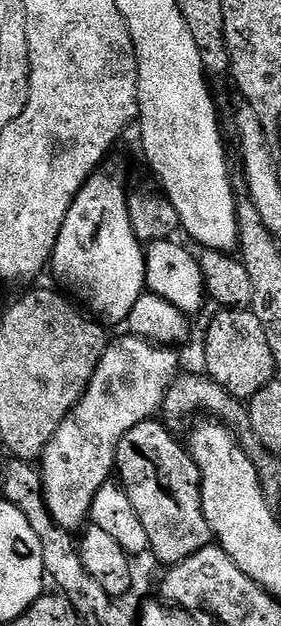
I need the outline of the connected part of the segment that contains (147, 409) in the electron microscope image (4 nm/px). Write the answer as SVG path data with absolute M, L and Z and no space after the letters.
M126 338L117 340L112 347L104 346L101 361L78 403L63 418L41 456L45 510L51 522L67 533L78 532L88 522L97 489L115 471L115 454L121 437L129 429L148 422L154 416L151 414L160 410L167 388L180 370L179 359L170 346Z

